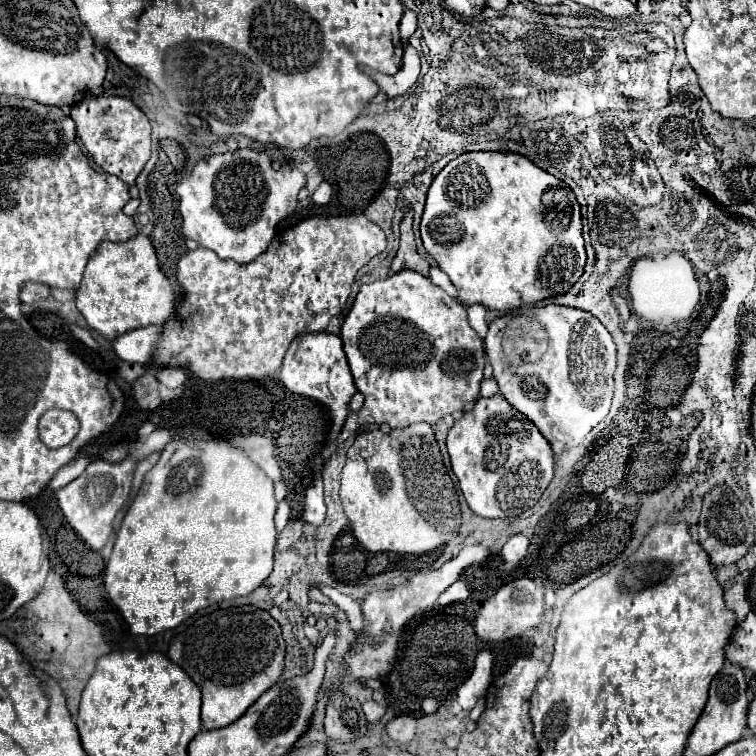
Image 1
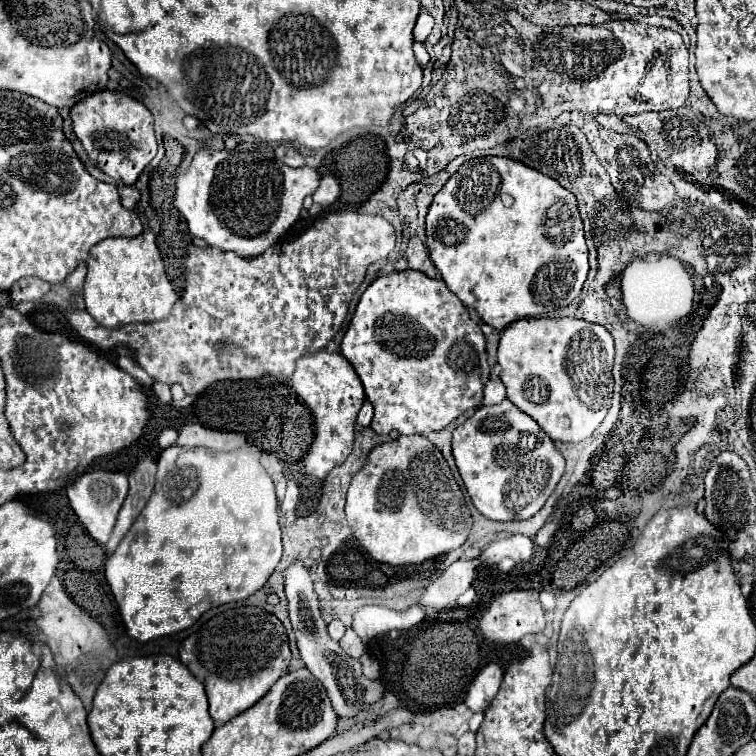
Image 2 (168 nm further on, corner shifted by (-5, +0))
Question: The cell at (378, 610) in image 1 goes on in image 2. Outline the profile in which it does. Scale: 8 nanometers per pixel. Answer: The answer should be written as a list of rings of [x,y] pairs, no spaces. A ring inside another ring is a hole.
[[[458,560],[450,564],[438,580],[434,580],[422,594],[420,604],[434,608],[434,610],[444,610],[456,606],[456,600],[466,588],[470,588],[472,582],[466,582],[466,574],[474,574],[474,564],[472,560]]]

